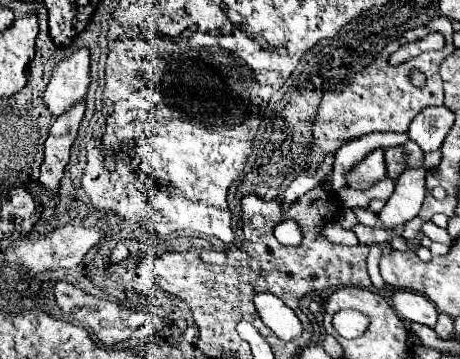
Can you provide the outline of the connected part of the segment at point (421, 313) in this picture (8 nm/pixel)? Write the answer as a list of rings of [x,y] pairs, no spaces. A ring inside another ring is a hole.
[[[397,290],[391,300],[395,312],[399,318],[405,318],[409,322],[425,324],[425,326],[435,326],[437,322],[437,308],[423,296],[411,290]]]

